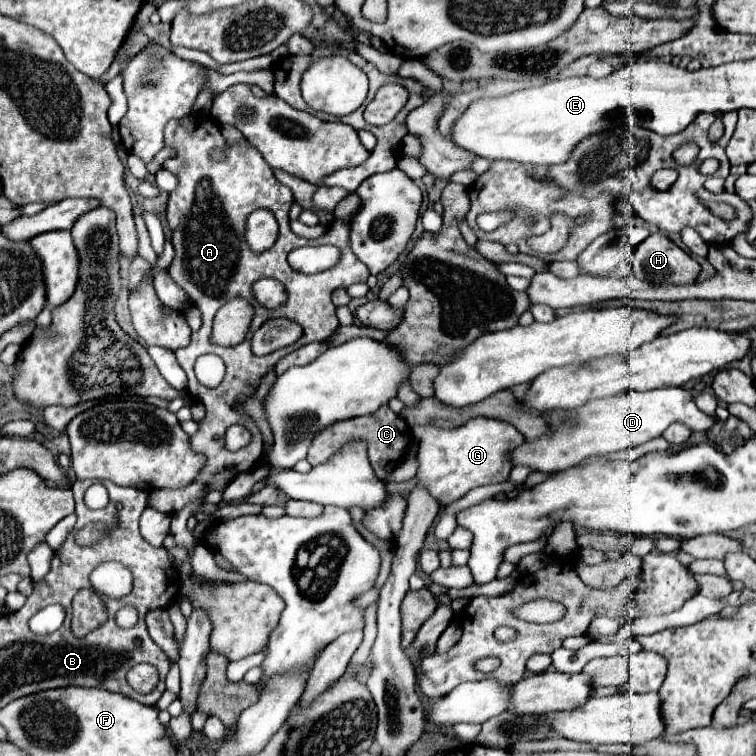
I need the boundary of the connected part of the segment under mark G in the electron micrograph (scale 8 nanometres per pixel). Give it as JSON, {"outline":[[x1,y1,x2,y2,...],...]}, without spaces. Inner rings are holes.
{"outline":[[482,416,468,420,456,430,436,430,434,426,416,426,414,438,418,438,420,442,418,484,426,486,430,494,438,498,440,504,444,506,462,498,476,486,498,484,508,480,510,470,514,466,508,460,508,454,526,442,524,436,510,422]]}

